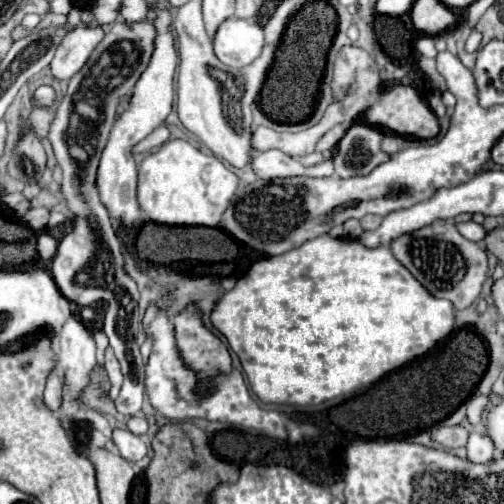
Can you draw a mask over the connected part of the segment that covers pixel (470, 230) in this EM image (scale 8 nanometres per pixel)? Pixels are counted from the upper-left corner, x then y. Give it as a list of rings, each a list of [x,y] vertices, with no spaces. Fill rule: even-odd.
[[[473,220],[463,222],[463,224],[457,224],[457,230],[459,230],[467,240],[473,240],[473,242],[481,242],[481,240],[485,238],[485,234],[487,234],[487,230],[485,230],[481,224],[473,222]]]

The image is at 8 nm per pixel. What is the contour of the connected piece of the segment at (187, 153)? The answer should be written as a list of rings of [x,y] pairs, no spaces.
[[[167,140],[157,152],[141,160],[137,200],[149,222],[169,224],[169,226],[217,226],[221,214],[229,206],[237,182],[239,182],[237,176],[231,170],[227,170],[219,158],[203,154],[199,148],[195,148],[185,140]]]

